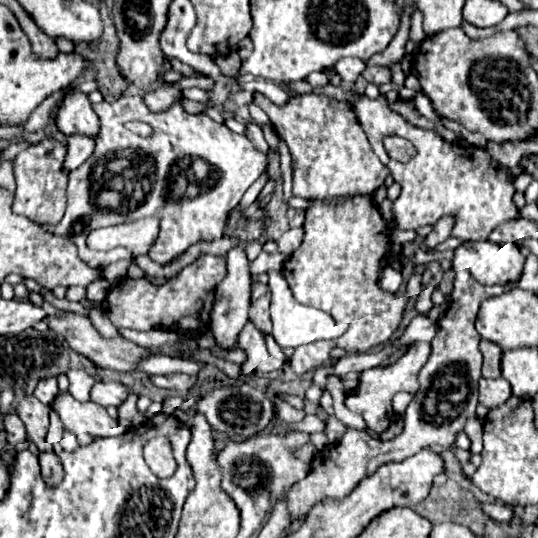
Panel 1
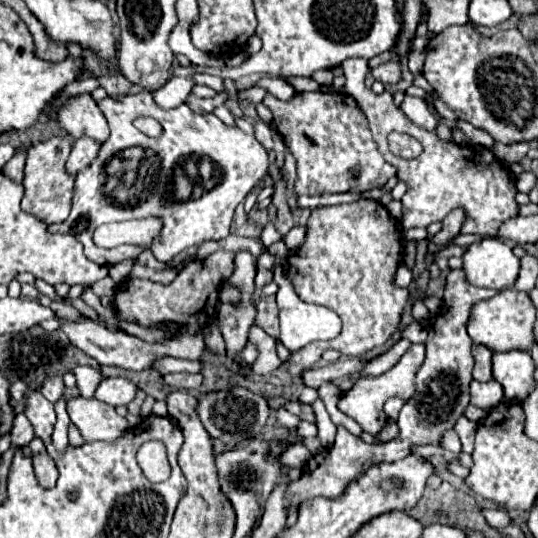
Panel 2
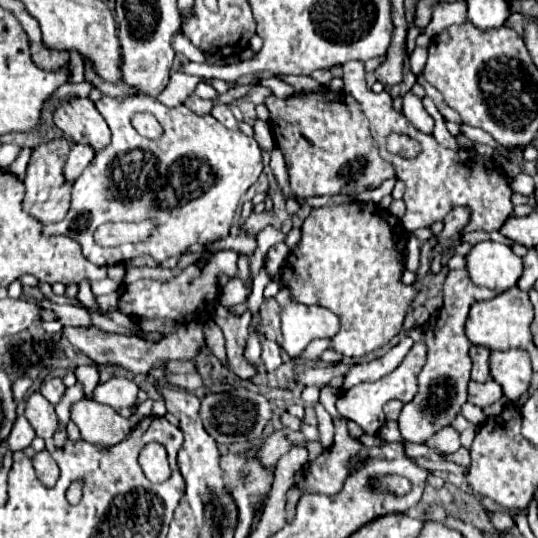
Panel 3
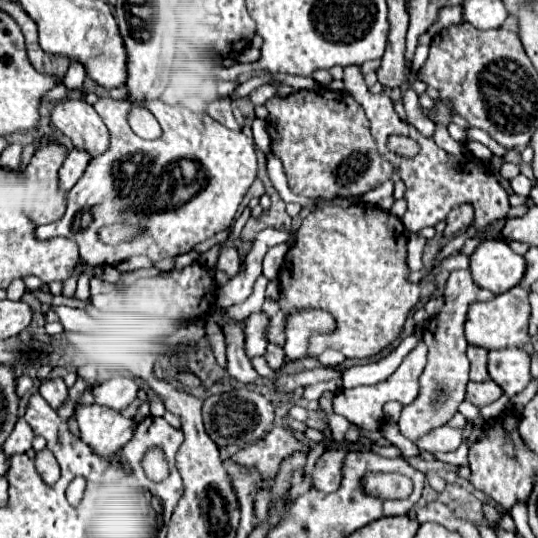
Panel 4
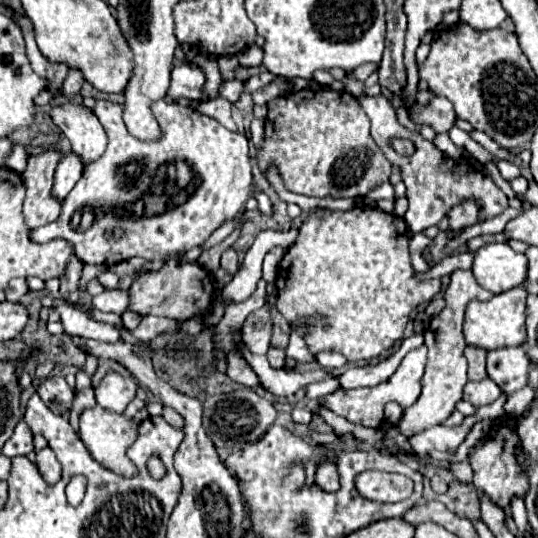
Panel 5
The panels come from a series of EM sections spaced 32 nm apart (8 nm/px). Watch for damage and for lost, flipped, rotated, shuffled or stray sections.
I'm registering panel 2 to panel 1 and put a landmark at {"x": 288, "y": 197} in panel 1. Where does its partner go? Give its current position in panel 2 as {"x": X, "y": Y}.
{"x": 295, "y": 194}

